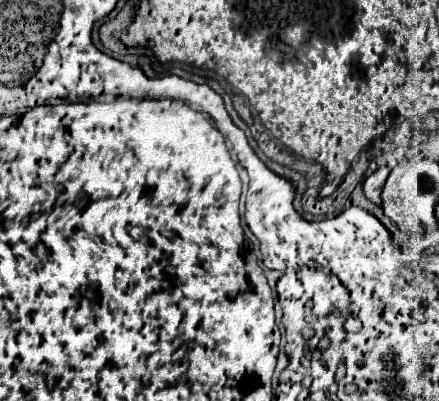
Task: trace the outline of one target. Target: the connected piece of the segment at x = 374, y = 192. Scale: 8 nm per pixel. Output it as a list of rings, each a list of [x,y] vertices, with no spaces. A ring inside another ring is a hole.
[[[381,167],[381,169],[377,169],[373,175],[369,175],[369,177],[365,179],[365,183],[363,183],[363,193],[365,193],[365,197],[367,197],[371,203],[375,203],[375,205],[381,205],[381,187],[383,187],[387,175],[389,175],[389,167]]]

